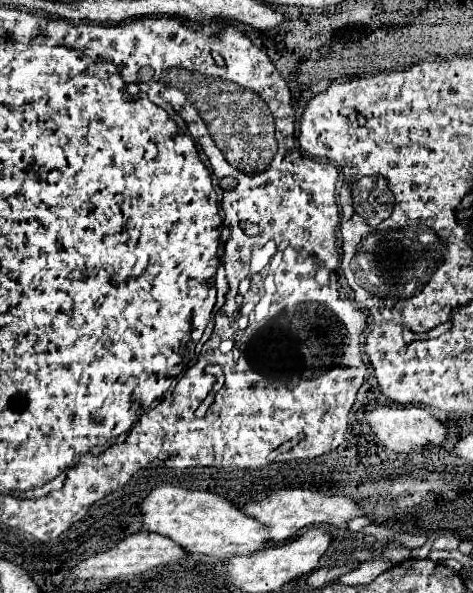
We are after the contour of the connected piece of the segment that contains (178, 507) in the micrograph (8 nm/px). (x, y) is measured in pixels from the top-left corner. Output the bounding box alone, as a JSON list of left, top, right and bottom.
[141,484,271,558]

